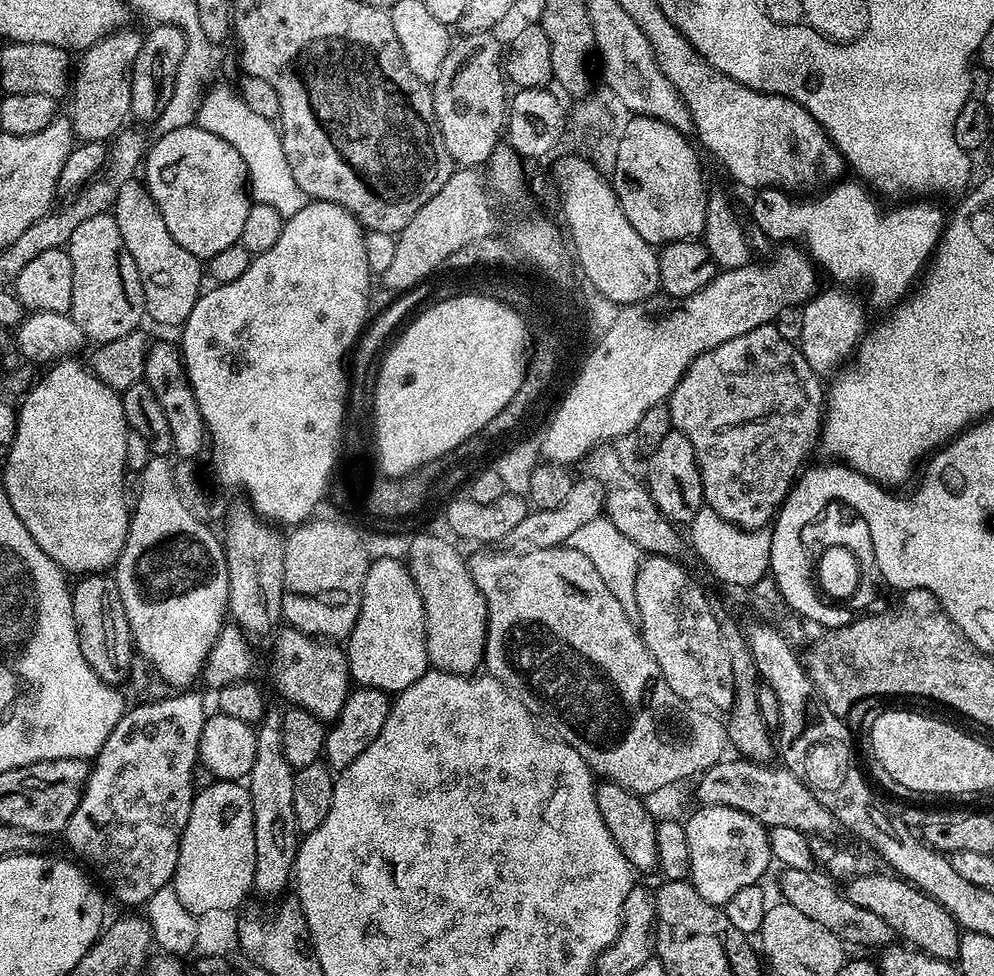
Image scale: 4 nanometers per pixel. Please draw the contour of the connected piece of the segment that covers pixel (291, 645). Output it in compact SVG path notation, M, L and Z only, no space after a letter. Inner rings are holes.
M284 626L275 633L276 640L276 688L280 696L289 705L305 708L310 714L314 714L319 720L331 722L342 714L342 706L346 702L350 691L350 673L348 671L348 658L343 647L329 642L323 638L308 636L297 628Z

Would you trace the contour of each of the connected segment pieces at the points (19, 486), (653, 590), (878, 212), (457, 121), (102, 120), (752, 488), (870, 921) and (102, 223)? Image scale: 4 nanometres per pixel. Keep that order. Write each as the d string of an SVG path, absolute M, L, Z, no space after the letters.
M76 358L55 361L45 371L49 372L27 389L28 397L18 408L16 437L3 461L2 486L10 498L10 506L14 506L34 542L42 546L59 568L68 574L100 574L120 559L128 537L130 505L124 497L124 463L130 429L126 414L122 414L120 393L100 381L91 367L83 368L78 361Z
M651 554L641 559L638 582L634 582L640 615L638 631L678 698L689 702L705 700L713 704L708 705L713 709L731 709L736 697L734 670L730 654L724 649L724 635L712 613L712 600L680 563L670 556Z
M848 179L832 186L832 204L828 200L793 198L778 188L759 189L753 195L752 220L769 241L802 242L812 254L824 252L832 244L832 276L837 285L850 286L846 284L865 280L874 303L895 305L912 291L927 269L944 234L946 212L944 216L936 204L904 204L883 212L859 179Z
M491 31L461 35L461 40L457 39L446 54L438 78L430 85L442 142L446 142L453 165L462 168L487 165L506 128L510 92L504 89L502 44L492 35Z
M121 28L94 46L85 48L75 65L74 83L70 88L70 119L73 135L81 143L109 141L129 123L132 116L132 67L144 41L143 35L139 31L136 33L134 28Z
M775 323L763 324L746 334L738 334L738 338L730 338L730 342L722 342L710 351L703 352L698 358L694 358L694 362L690 362L686 374L680 379L678 386L666 401L672 415L673 429L681 432L690 442L690 446L694 446L696 465L700 467L700 477L704 487L705 505L712 508L713 512L726 522L743 530L767 529L775 521L780 505L792 491L793 484L796 483L805 467L804 459L807 458L808 451L812 446L814 448L817 445L826 407L826 388L823 383L820 385L821 377L811 368L799 347L791 339L788 341L776 327Z
M784 868L780 873L783 903L794 906L794 910L806 914L806 918L811 918L813 922L826 926L826 930L843 940L845 945L857 944L860 948L883 950L893 943L894 933L890 926L886 926L885 920L870 910L862 910L862 906L854 906L854 902L850 902L839 887L819 880L815 871Z
M106 211L79 223L74 234L70 235L66 251L74 270L74 294L70 294L70 314L74 322L78 322L85 341L97 346L122 339L126 334L137 331L141 327L140 319L143 321L146 316L142 278L138 274L138 266L134 266L134 258L130 258L130 250L126 250L126 242L122 242L122 230L118 230L115 215Z

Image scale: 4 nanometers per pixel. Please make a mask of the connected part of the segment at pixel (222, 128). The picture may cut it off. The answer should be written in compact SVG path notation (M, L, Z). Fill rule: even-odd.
M218 84L209 87L204 93L195 127L210 130L210 134L218 134L218 138L230 142L230 146L234 146L234 150L242 154L242 162L248 167L250 196L255 203L274 206L274 210L278 210L278 214L285 218L298 214L298 210L310 203L310 198L302 190L302 186L294 182L294 170L290 170L290 162L286 158L284 142L277 125L254 114L254 110L250 110L250 106L242 102L239 91Z

